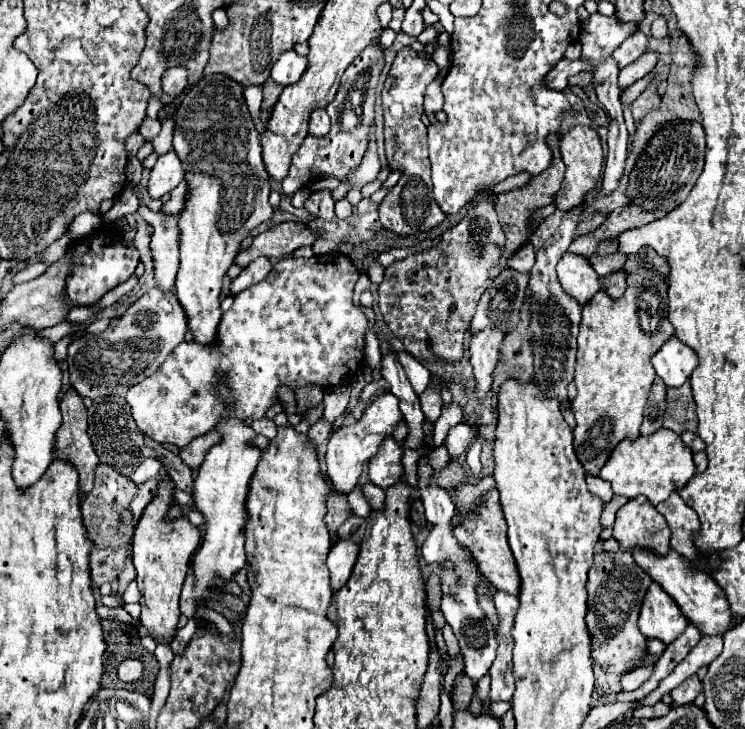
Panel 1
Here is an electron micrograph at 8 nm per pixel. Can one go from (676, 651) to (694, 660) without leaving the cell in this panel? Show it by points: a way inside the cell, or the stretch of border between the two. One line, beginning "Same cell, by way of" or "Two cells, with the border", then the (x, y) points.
Two cells, with the border (646, 697), (686, 658), (690, 650), (701, 640), (701, 637)

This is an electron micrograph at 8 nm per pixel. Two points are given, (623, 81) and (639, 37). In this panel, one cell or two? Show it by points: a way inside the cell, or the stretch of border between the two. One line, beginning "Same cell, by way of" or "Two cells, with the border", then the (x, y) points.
Two cells, with the border (621, 69), (625, 68), (626, 66), (629, 66), (630, 64), (632, 64), (632, 62), (635, 62), (647, 50)

